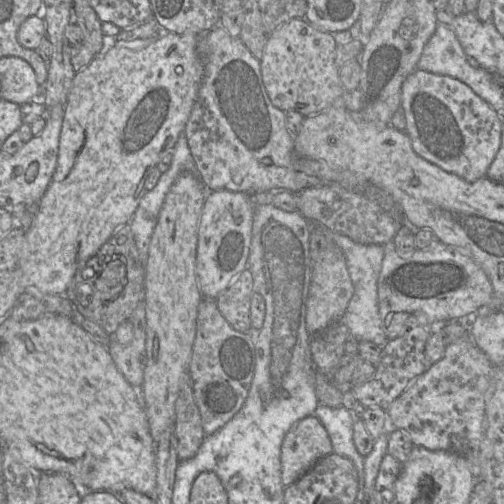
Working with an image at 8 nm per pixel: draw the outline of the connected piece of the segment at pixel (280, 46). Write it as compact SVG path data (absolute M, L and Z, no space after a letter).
M294 18L279 26L268 37L260 60L262 81L271 103L286 112L296 111L304 117L318 114L339 97L350 113L359 114L364 105L361 90L345 91L335 61L333 34L319 29L305 18Z

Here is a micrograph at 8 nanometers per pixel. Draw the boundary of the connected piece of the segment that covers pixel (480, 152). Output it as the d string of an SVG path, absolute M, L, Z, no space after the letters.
M416 69L401 87L401 109L413 150L426 161L467 182L486 177L500 146L503 119L465 83Z

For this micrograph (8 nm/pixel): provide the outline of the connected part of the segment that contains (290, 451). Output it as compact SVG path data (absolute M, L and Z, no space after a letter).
M315 414L298 421L286 434L281 447L284 488L296 482L332 451L329 435Z

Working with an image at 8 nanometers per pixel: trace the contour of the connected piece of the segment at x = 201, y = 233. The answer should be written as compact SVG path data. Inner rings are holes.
M208 191L198 225L196 274L203 297L216 299L246 267L250 252L254 203L242 192Z

